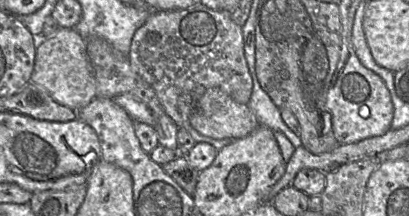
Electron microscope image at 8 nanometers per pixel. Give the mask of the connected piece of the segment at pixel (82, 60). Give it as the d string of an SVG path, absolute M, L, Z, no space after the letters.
M59 27L54 36L39 40L30 81L43 87L57 103L75 112L96 97L95 74L86 51L85 39L75 28Z

